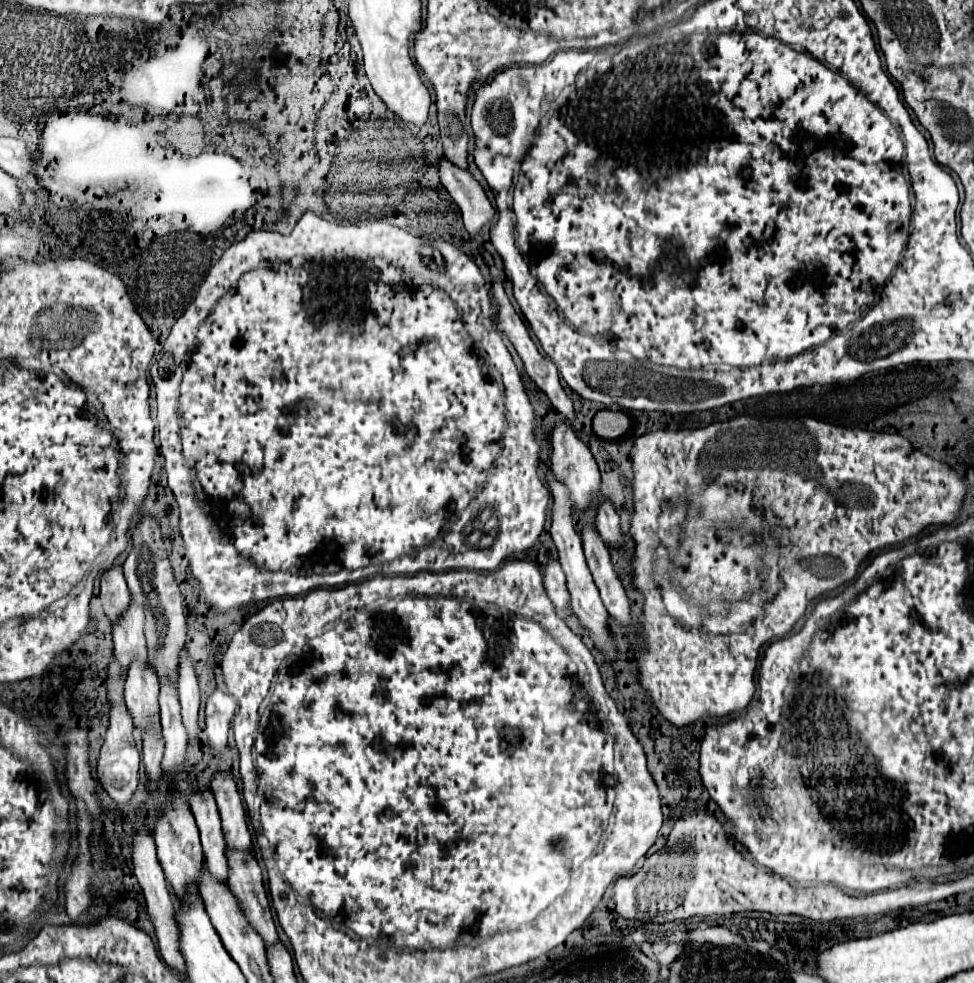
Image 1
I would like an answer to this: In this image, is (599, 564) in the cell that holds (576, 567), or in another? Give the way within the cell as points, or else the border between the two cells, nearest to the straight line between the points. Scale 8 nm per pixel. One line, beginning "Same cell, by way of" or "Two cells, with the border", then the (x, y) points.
Two cells, with the border (580, 534), (588, 568), (592, 573), (594, 584), (598, 587), (600, 598), (602, 599), (602, 602), (604, 603), (606, 610), (608, 611), (609, 617)

